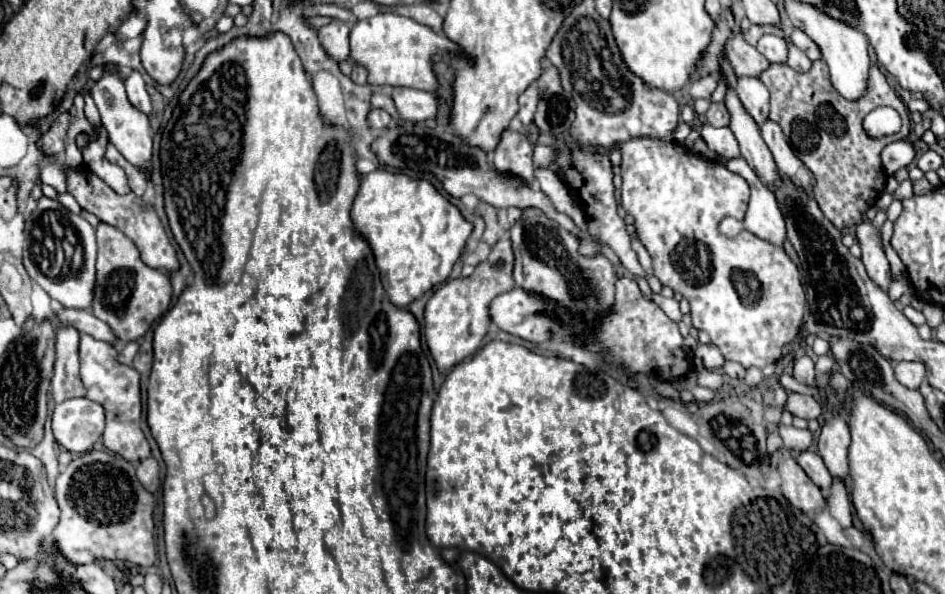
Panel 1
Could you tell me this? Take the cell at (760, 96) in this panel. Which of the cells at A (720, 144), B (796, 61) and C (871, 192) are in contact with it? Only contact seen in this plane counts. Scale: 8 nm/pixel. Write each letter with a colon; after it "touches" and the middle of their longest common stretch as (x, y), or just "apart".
A: apart
B: apart
C: touches (768, 92)

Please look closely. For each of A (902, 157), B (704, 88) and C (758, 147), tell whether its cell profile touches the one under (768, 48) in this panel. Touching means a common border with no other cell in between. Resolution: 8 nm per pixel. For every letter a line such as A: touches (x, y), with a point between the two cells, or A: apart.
A: apart
B: apart
C: apart

